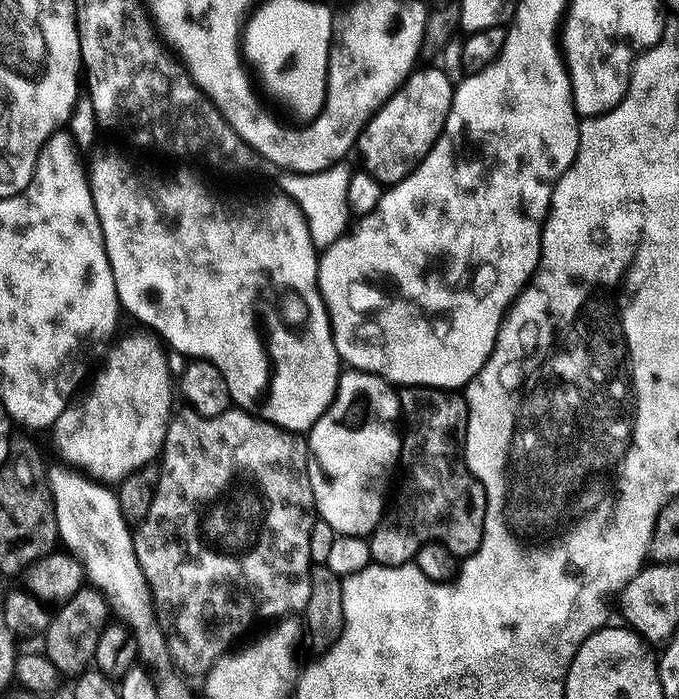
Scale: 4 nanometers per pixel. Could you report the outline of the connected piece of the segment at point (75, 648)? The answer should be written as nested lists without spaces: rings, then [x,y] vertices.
[[[83,586],[68,601],[51,613],[48,628],[43,630],[43,655],[62,674],[79,674],[95,661],[100,631],[110,622],[110,605],[103,592],[91,586]]]

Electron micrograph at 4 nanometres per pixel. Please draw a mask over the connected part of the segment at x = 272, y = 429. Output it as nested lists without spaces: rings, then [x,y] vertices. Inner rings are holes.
[[[235,406],[217,416],[199,416],[191,410],[183,411],[177,411],[168,422],[162,455],[158,460],[160,477],[152,494],[150,510],[146,518],[135,525],[132,541],[134,554],[138,554],[138,566],[142,568],[148,589],[152,591],[156,618],[164,631],[164,637],[168,639],[168,655],[171,656],[177,673],[188,678],[203,678],[220,656],[237,643],[235,640],[251,626],[255,616],[260,620],[276,622],[281,618],[292,618],[303,613],[306,602],[310,602],[310,574],[313,567],[310,558],[310,526],[314,526],[318,513],[308,473],[308,442],[303,435],[286,432],[273,424],[265,424],[259,416]]]

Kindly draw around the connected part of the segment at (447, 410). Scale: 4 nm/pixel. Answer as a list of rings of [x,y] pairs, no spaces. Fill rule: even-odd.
[[[404,386],[398,392],[400,398],[400,415],[402,417],[402,443],[400,446],[400,460],[402,468],[404,464],[404,493],[396,500],[396,505],[389,507],[380,520],[380,525],[373,530],[372,535],[367,537],[369,544],[369,554],[371,559],[378,564],[385,564],[388,568],[396,568],[400,564],[407,564],[415,561],[419,548],[426,543],[440,543],[449,549],[452,554],[467,554],[482,542],[484,533],[484,519],[486,518],[486,490],[482,482],[476,480],[475,474],[469,469],[463,459],[458,458],[464,451],[466,442],[466,422],[468,421],[468,404],[459,391],[446,388],[418,388],[415,386]]]

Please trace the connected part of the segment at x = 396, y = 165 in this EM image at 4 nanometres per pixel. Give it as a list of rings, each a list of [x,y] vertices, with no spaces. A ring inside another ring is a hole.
[[[424,68],[412,75],[392,93],[392,97],[377,112],[372,113],[360,132],[358,153],[363,171],[368,172],[382,186],[402,182],[434,146],[446,126],[450,114],[454,80],[440,68]]]

